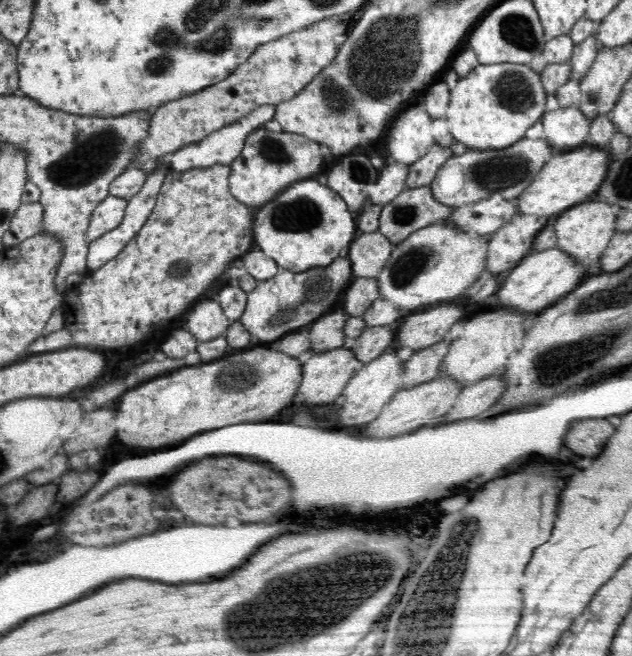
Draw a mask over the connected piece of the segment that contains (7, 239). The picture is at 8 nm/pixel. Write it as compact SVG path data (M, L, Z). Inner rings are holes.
M22 203L14 214L9 229L3 234L3 246L13 247L41 232L44 209L39 203Z

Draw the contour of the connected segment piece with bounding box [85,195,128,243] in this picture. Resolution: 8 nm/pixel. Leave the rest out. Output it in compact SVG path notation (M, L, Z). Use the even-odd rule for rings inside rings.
M108 195L92 211L86 229L85 239L88 243L94 242L103 234L114 230L123 220L128 201L118 196Z

